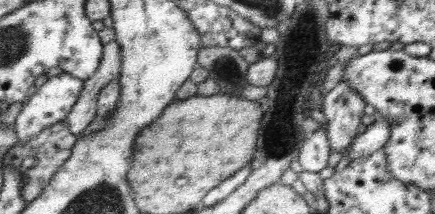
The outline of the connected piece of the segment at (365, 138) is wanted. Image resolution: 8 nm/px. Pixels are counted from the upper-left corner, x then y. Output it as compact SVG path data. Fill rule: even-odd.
M378 117L362 134L356 136L348 154L350 160L356 160L380 150L387 143L390 133L390 123L385 118Z

